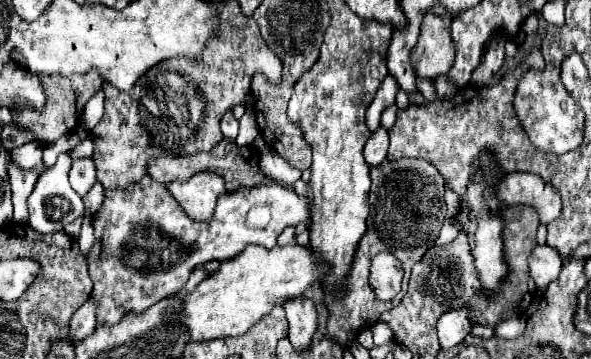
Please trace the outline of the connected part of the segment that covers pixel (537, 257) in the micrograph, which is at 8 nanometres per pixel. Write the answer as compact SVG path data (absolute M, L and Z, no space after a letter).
M538 245L532 251L532 257L528 261L530 261L532 279L536 281L536 287L540 293L544 293L548 289L548 285L558 279L560 271L564 267L560 253L550 245Z

